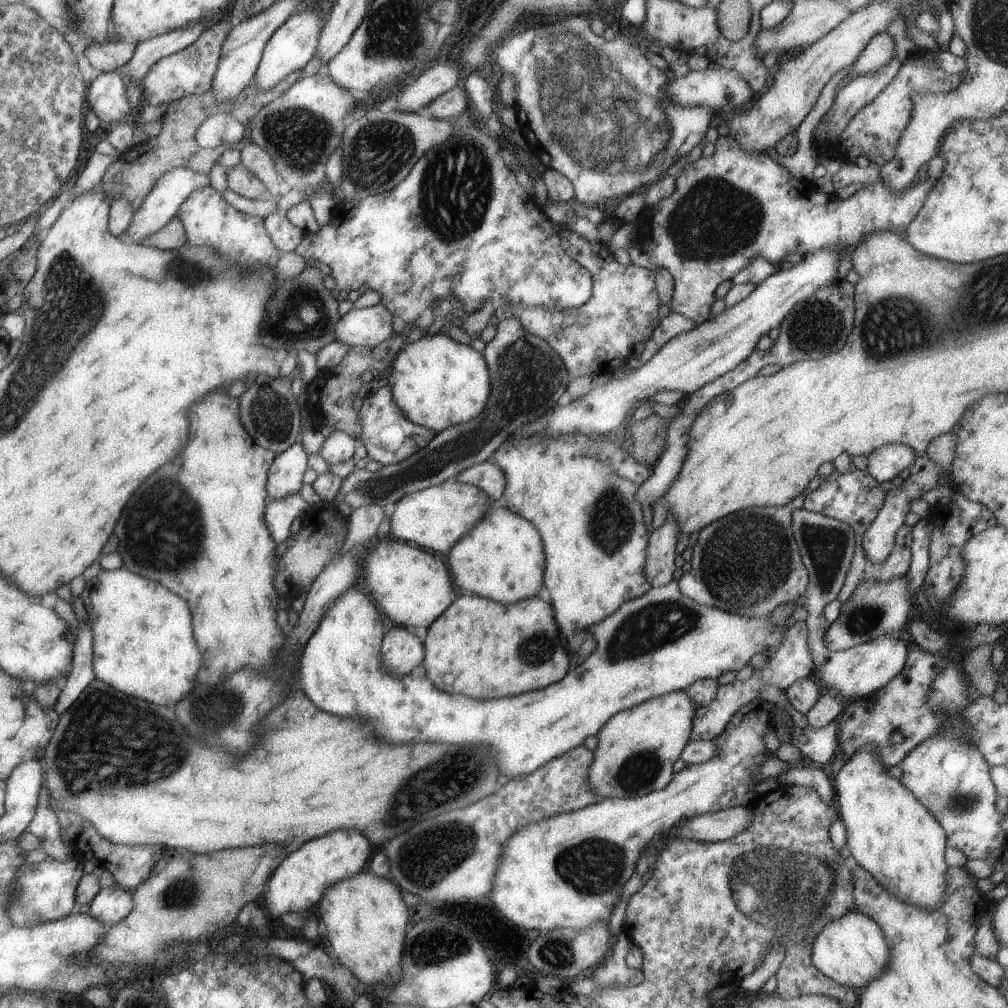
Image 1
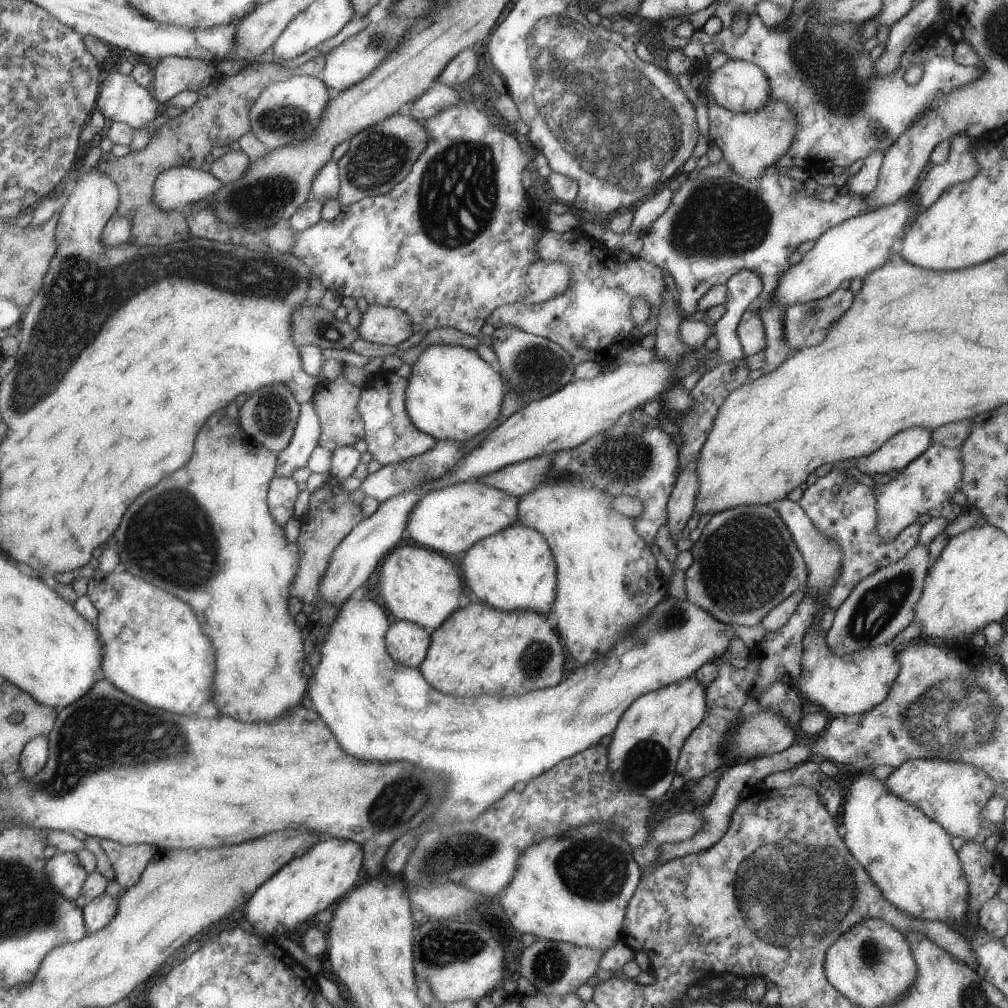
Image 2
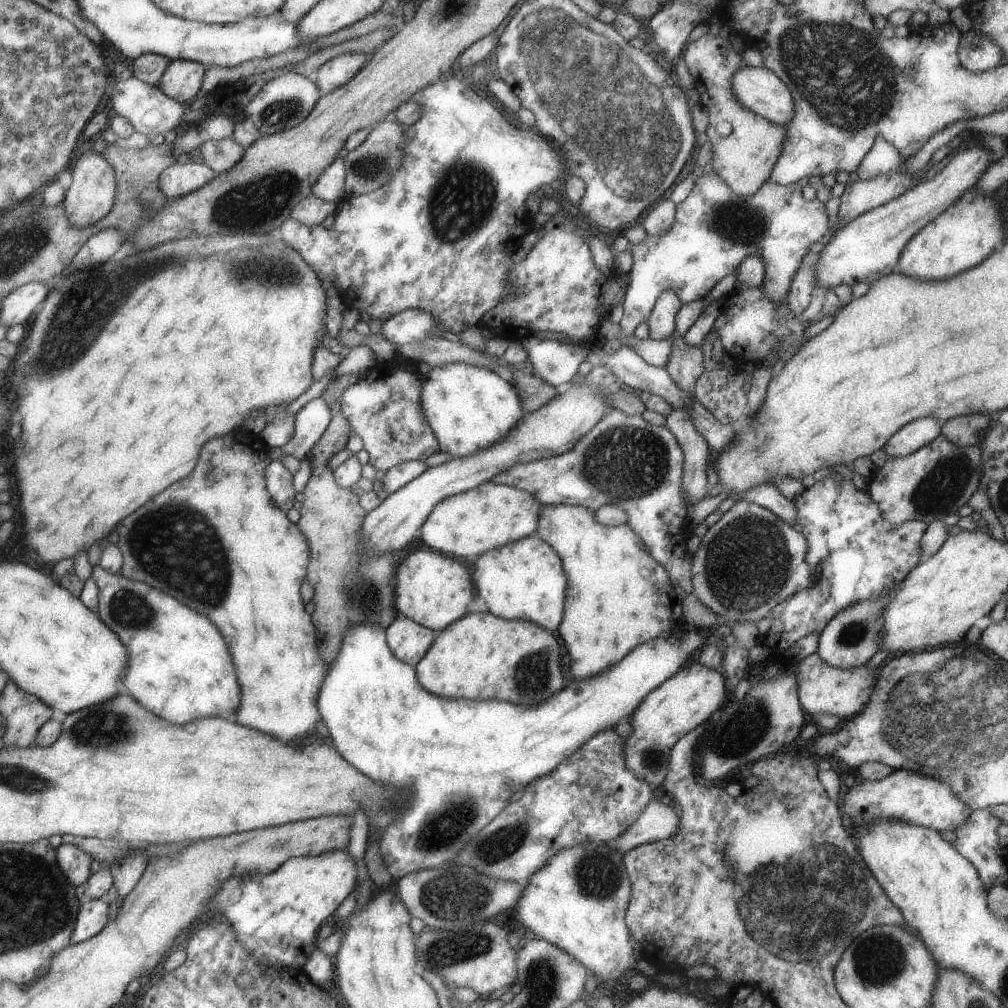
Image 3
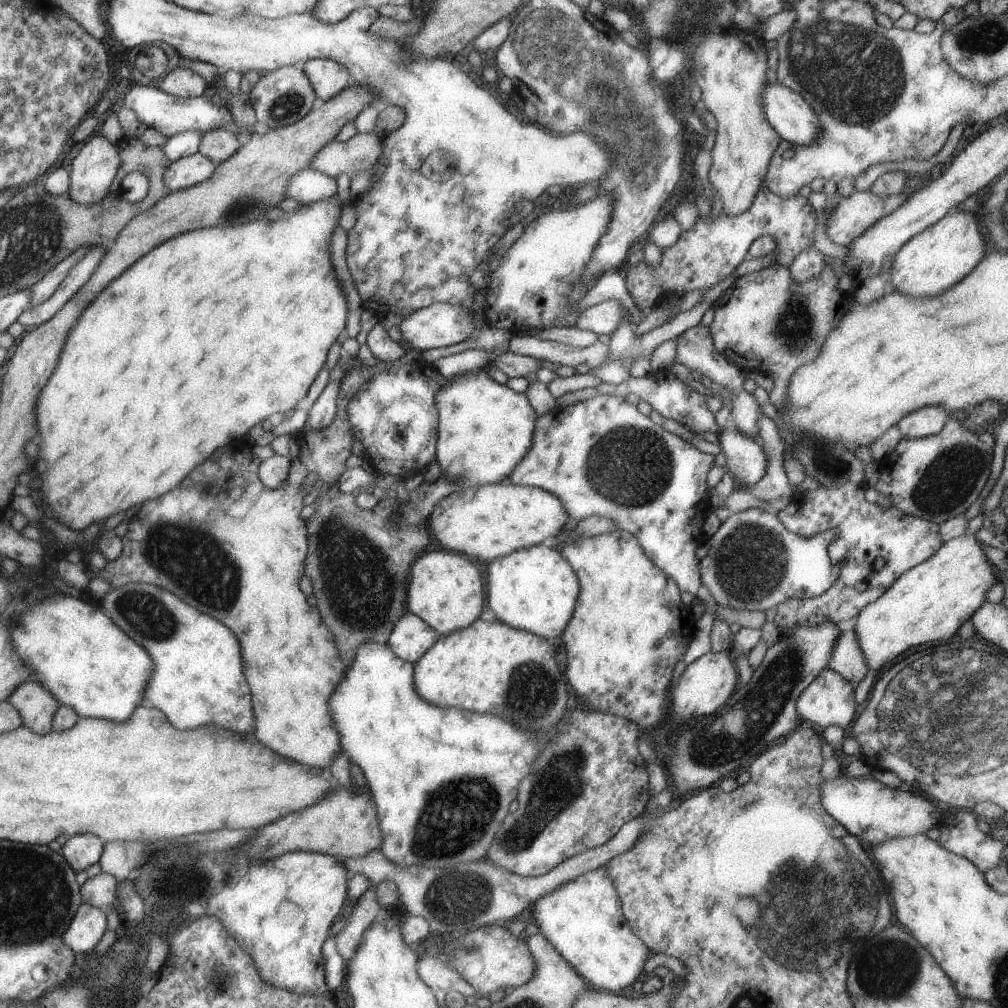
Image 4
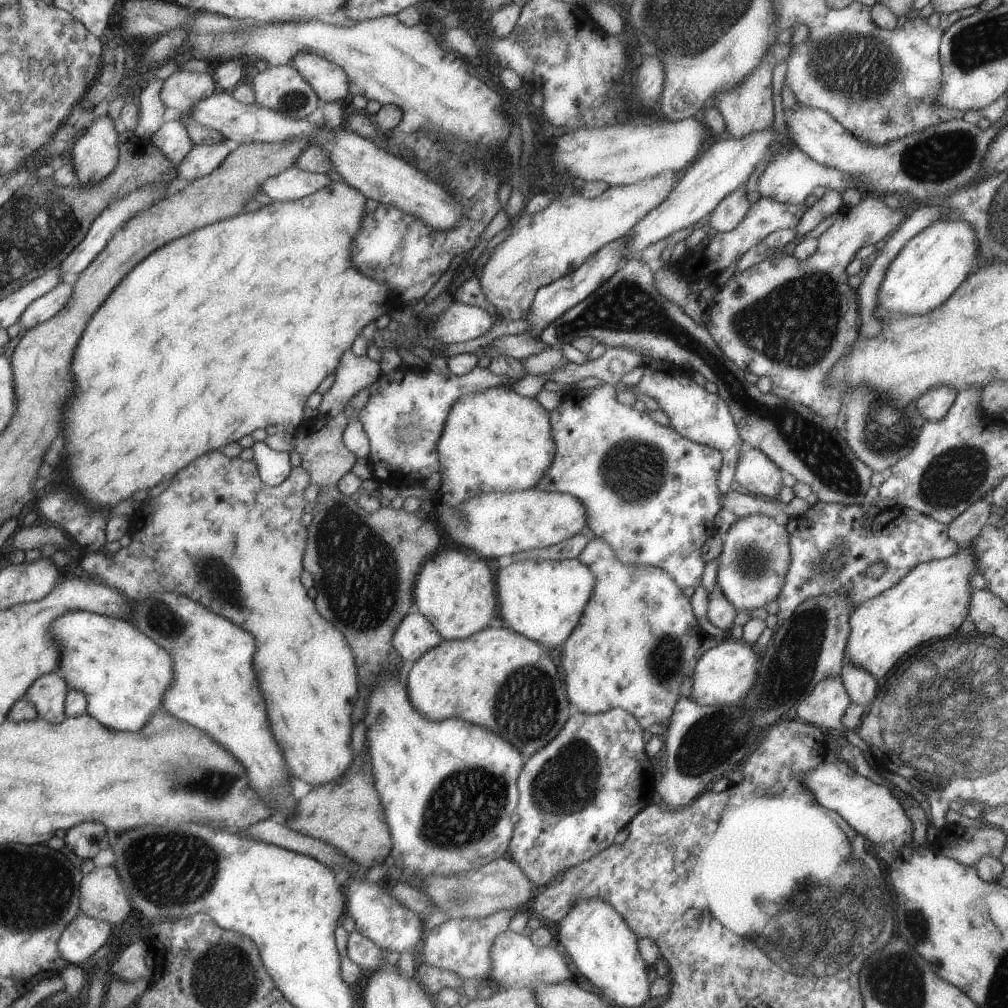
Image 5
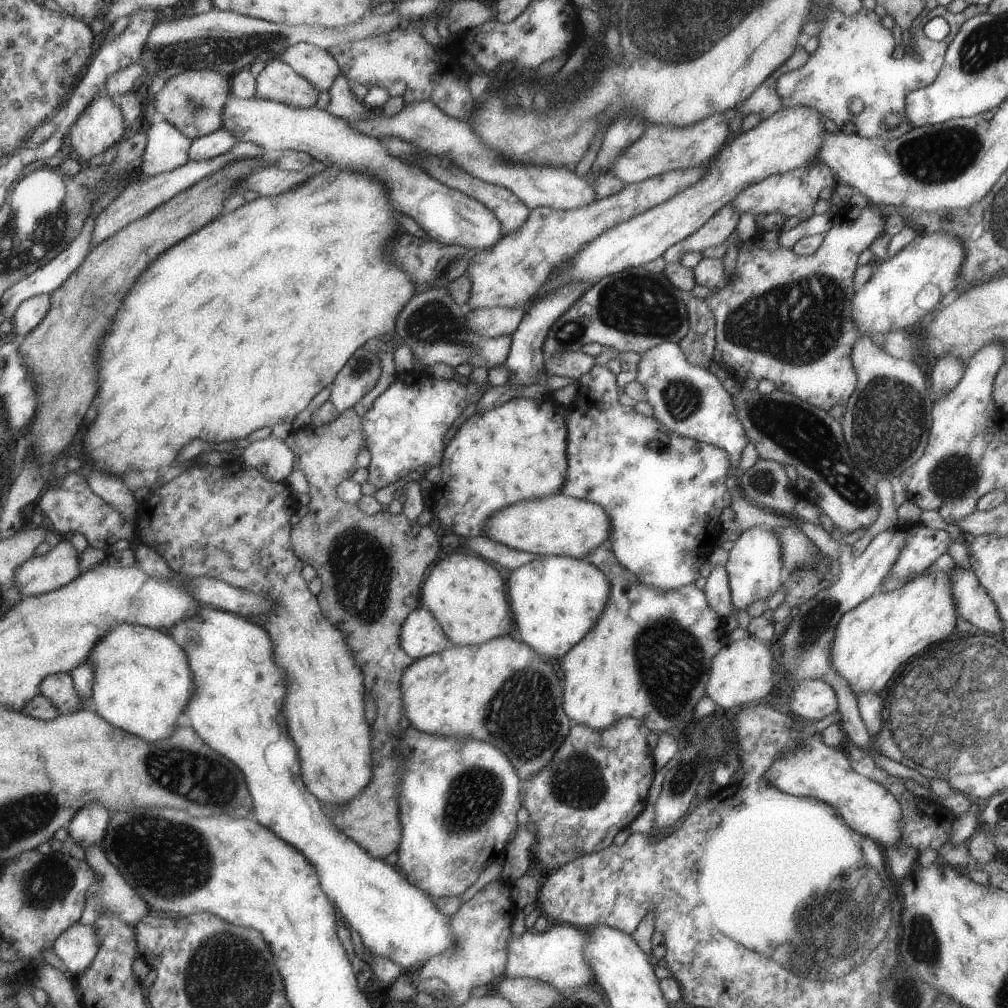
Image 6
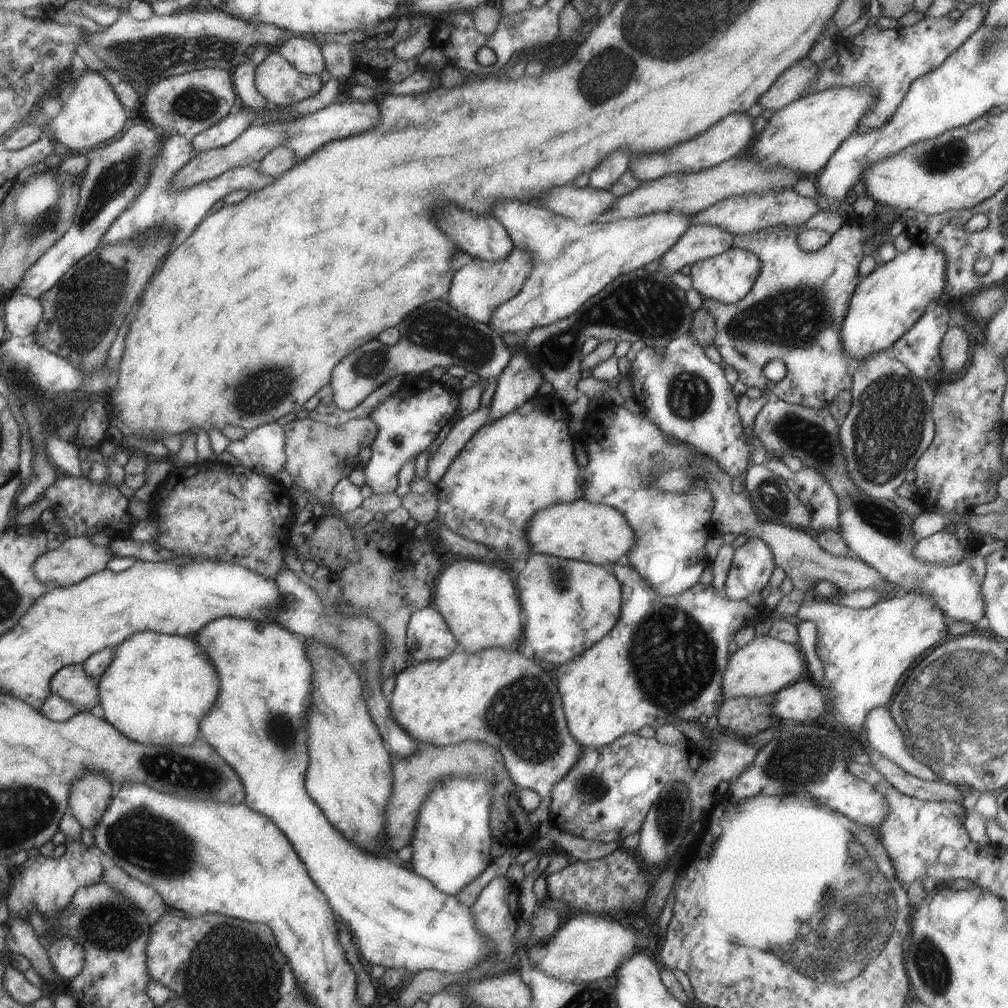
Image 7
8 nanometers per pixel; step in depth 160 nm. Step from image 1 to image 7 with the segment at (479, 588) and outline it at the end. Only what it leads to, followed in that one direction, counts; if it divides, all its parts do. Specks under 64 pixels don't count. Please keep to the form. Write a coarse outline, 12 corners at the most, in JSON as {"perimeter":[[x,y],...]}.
{"perimeter":[[530,553],[515,584],[533,658],[557,666],[608,633],[619,581]]}

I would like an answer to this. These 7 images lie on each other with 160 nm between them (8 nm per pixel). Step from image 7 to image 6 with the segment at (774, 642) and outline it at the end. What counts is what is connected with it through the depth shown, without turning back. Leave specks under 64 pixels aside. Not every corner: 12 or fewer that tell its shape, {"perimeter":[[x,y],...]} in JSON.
{"perimeter":[[751,635],[711,657],[705,696],[717,710],[762,702],[769,644]]}

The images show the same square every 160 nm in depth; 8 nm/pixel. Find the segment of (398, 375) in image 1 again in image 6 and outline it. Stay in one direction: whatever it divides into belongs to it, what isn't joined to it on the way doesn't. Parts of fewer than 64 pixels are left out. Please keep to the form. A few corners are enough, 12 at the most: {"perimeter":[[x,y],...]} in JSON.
{"perimeter":[[549,398],[466,418],[430,510],[463,539],[560,492],[567,429]]}

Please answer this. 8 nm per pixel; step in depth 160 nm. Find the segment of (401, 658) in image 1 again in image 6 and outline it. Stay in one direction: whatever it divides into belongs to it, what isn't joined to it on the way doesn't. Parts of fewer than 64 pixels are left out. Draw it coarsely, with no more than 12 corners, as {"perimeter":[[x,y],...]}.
{"perimeter":[[423,606],[402,622],[399,646],[413,660],[453,645]]}

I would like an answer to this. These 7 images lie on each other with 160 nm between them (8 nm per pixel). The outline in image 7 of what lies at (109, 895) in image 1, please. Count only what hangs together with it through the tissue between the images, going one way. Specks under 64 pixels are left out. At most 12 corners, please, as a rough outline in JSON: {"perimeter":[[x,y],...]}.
{"perimeter":[[55,938],[46,953],[56,977],[67,986],[82,971],[83,947]]}

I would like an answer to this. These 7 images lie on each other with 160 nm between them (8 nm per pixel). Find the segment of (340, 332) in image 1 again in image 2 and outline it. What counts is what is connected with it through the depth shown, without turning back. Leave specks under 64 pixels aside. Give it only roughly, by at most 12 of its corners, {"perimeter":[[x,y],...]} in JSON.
{"perimeter":[[372,304],[354,328],[365,342],[397,345],[410,323],[395,307]]}

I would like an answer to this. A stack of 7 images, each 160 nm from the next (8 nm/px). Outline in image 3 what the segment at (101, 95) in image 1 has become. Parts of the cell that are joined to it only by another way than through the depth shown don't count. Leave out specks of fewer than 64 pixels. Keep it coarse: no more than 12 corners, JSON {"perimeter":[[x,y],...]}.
{"perimeter":[[133,76],[112,89],[113,112],[149,141],[187,104]]}

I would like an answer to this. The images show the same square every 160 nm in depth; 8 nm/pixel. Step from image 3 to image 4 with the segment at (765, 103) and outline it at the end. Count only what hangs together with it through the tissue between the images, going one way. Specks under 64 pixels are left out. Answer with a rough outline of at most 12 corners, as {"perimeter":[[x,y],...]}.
{"perimeter":[[767,83],[765,120],[783,141],[806,145],[818,118],[799,94]]}

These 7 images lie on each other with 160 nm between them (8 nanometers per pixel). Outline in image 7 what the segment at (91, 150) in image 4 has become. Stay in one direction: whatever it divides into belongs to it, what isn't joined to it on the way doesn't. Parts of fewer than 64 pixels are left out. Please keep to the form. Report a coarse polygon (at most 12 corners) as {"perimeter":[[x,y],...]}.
{"perimeter":[[95,71],[41,122],[70,153],[117,136],[126,110]]}

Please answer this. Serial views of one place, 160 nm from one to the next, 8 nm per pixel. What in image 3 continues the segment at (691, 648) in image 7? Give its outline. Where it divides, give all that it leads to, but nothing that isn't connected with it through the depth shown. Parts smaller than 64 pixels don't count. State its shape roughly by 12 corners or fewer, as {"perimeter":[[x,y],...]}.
{"perimeter":[[541,504],[574,678],[684,622],[627,523]]}

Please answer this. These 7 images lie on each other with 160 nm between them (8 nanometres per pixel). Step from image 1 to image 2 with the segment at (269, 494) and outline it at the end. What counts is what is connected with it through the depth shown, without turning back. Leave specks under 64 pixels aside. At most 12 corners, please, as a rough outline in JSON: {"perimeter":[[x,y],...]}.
{"perimeter":[[312,401],[301,403],[287,446],[276,453],[275,477],[305,467],[320,424]]}

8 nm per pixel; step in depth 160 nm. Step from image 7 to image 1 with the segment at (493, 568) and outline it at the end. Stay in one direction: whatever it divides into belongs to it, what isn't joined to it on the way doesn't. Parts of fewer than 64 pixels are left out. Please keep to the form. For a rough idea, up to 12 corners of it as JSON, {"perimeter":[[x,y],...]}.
{"perimeter":[[385,538],[361,582],[396,626],[451,605],[441,553]]}

